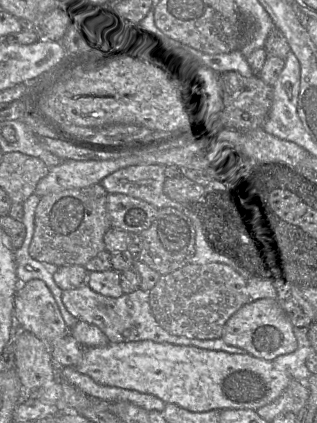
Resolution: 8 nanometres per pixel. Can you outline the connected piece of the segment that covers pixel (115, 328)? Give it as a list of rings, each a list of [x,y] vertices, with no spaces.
[[[87,284],[78,288],[65,290],[62,301],[67,311],[78,321],[97,326],[105,333],[110,343],[126,343],[151,340],[156,343],[169,343],[183,346],[193,346],[206,350],[223,351],[229,354],[246,354],[247,352],[235,346],[226,344],[221,338],[199,340],[175,336],[164,330],[156,321],[149,303],[149,292],[141,288],[121,297],[112,298],[93,291]]]

